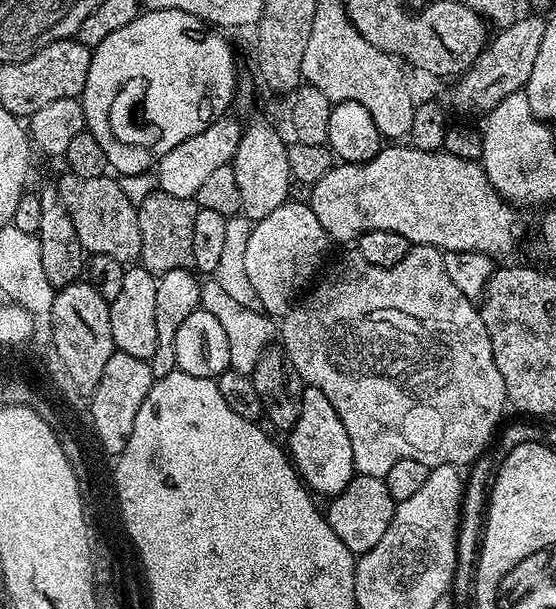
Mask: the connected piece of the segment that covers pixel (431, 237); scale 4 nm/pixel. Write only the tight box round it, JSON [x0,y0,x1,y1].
[311,143,524,259]

